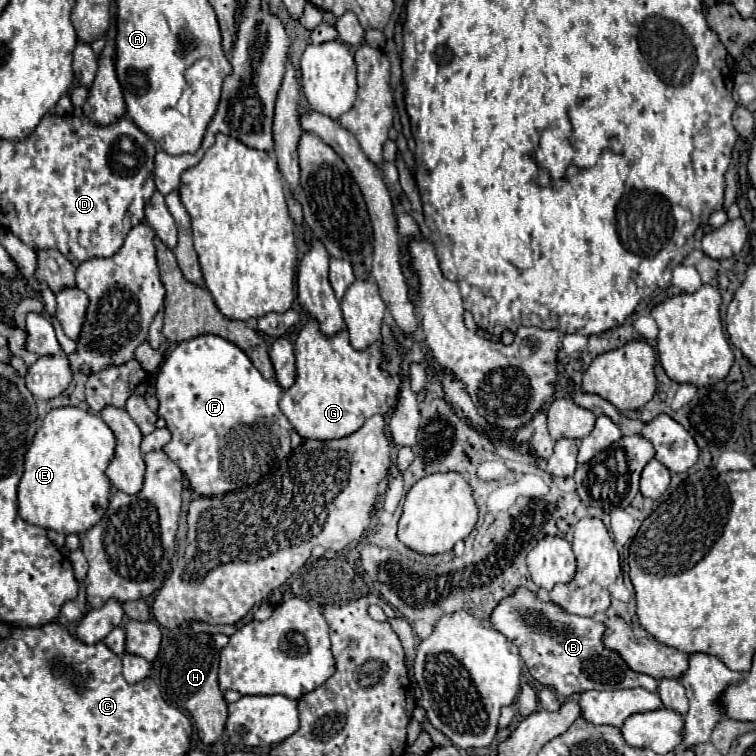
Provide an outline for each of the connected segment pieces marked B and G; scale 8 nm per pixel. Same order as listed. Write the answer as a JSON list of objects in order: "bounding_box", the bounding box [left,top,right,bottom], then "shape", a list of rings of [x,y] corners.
[{"bounding_box":[490,587,658,697],"shape":[[[518,587],[496,605],[490,613],[490,627],[500,631],[520,649],[520,657],[538,683],[550,687],[562,697],[572,697],[588,689],[644,687],[650,693],[656,693],[658,689],[658,681],[654,677],[632,671],[616,651],[604,647],[604,623],[592,617],[566,613],[560,605],[538,599],[526,587]]]},{"bounding_box":[280,319,400,439],"shape":[[[312,319],[298,333],[294,353],[298,375],[296,383],[284,393],[280,411],[302,439],[342,439],[358,431],[368,417],[386,415],[394,407],[400,377],[390,377],[382,371],[378,343],[366,351],[356,351],[348,341],[346,331],[326,339],[320,333],[318,323]]]}]

